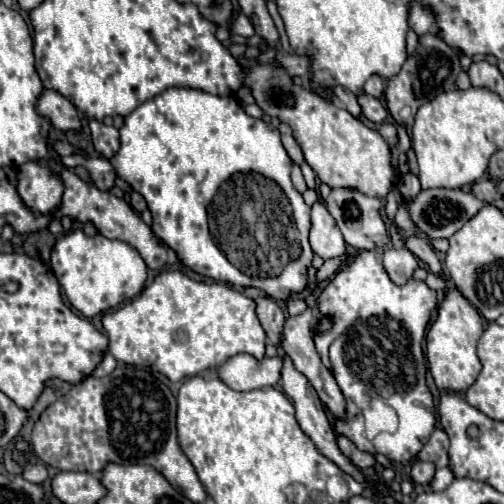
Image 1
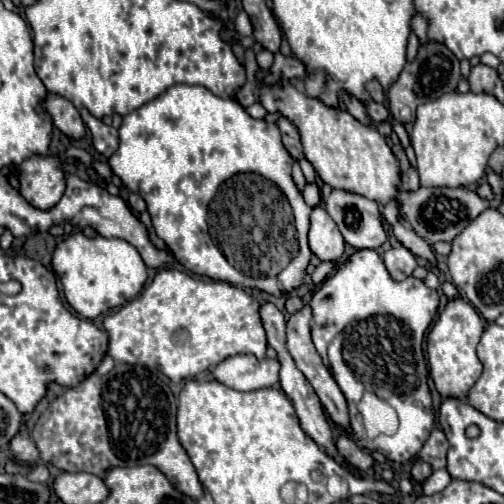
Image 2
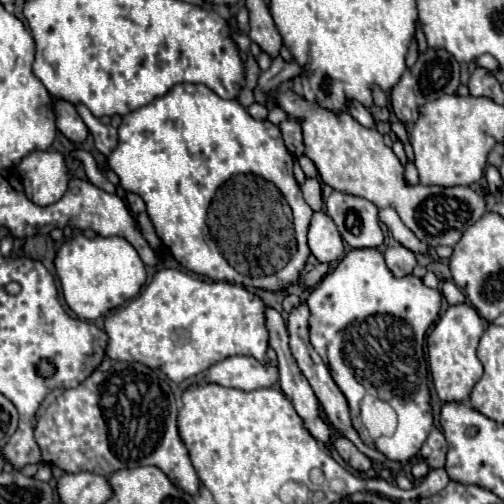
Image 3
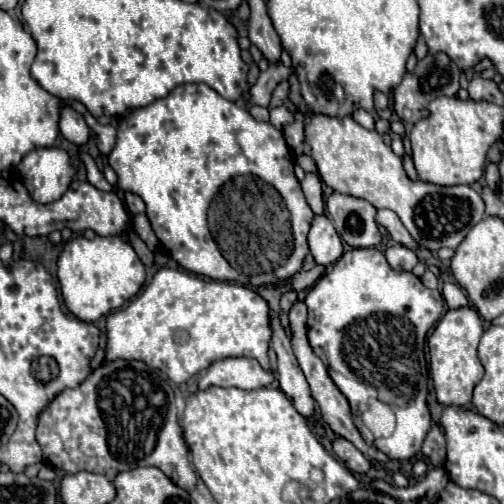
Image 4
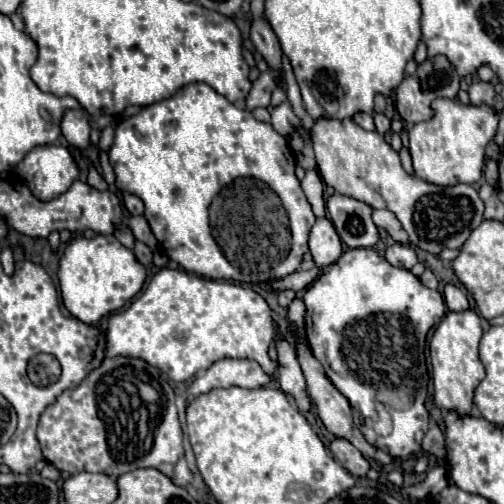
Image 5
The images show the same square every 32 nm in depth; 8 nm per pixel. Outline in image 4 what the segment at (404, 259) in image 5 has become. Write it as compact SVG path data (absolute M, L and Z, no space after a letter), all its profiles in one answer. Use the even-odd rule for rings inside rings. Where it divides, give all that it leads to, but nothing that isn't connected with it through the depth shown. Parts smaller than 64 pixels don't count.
M396 244L396 246L390 246L386 250L386 260L392 268L396 270L412 270L416 264L418 264L418 258L416 258L416 252L412 248L406 248L402 244Z

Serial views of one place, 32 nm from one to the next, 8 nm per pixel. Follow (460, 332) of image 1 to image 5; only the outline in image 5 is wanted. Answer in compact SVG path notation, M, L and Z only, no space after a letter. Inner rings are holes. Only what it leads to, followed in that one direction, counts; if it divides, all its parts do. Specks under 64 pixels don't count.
M450 312L438 324L430 340L430 360L434 402L444 412L456 412L458 416L470 416L474 406L474 392L484 380L486 372L478 358L478 342L482 338L482 324L476 312Z

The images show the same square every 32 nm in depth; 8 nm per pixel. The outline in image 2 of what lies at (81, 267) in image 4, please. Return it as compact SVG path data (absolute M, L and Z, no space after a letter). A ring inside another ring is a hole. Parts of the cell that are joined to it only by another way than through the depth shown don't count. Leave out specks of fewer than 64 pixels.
M82 232L65 236L54 250L52 266L62 282L68 304L86 320L94 320L100 314L132 300L146 282L146 266L138 250L120 238L100 235L88 238Z

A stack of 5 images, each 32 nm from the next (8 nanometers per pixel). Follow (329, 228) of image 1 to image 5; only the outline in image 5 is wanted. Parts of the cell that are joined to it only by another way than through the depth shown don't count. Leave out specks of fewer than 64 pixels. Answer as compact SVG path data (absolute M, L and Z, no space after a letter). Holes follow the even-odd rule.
M318 218L310 230L310 254L318 268L334 264L342 254L342 240L338 238L328 218Z

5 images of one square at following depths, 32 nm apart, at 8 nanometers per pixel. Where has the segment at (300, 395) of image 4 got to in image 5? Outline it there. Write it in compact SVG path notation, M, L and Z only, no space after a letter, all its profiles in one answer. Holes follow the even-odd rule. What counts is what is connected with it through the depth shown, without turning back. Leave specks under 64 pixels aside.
M284 338L276 342L276 348L278 348L278 380L280 380L282 390L294 396L296 406L302 412L310 410L310 398L306 394L306 380L300 370L294 348Z

